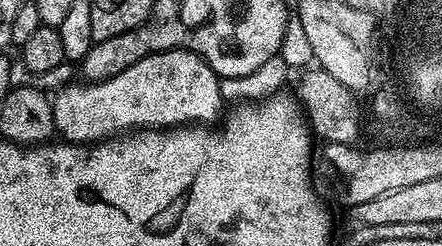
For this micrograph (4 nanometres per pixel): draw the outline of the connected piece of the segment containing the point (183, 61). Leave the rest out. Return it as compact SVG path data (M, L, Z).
M160 50L157 54L143 56L131 68L123 68L119 76L111 76L102 82L78 81L58 89L52 95L54 128L64 141L78 144L92 144L120 135L122 132L139 130L164 130L186 124L213 124L222 117L222 79L198 54L190 50Z

